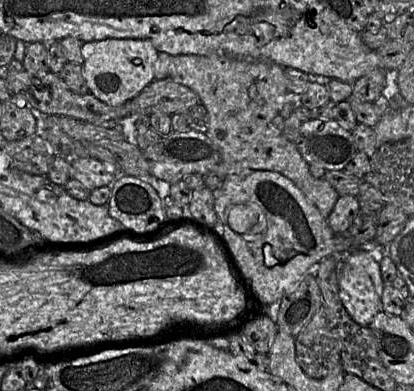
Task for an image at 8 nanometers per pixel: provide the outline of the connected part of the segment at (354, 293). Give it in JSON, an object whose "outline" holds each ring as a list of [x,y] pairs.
{"outline":[[[353,250],[343,256],[338,279],[339,297],[357,324],[369,327],[376,314],[382,311],[383,285],[380,264],[370,253],[365,250]]]}

